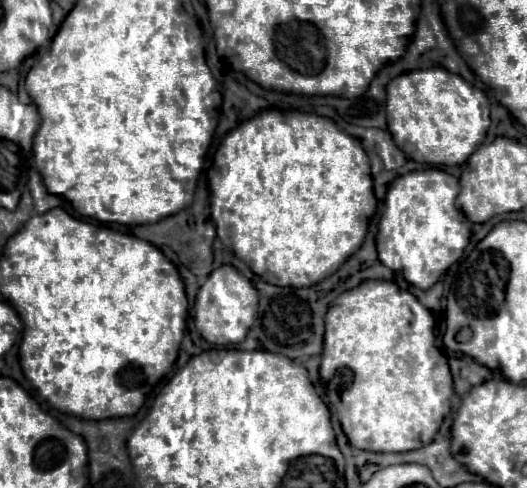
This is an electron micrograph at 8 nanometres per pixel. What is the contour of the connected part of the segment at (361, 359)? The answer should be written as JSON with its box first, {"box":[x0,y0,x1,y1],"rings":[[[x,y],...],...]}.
{"box":[320,281,454,451],"rings":[[[364,281],[356,289],[344,291],[330,305],[326,313],[320,377],[326,397],[336,407],[352,447],[364,451],[420,449],[434,439],[440,423],[450,412],[450,397],[454,395],[452,375],[448,358],[434,344],[437,324],[430,313],[414,295],[392,281]]]}

